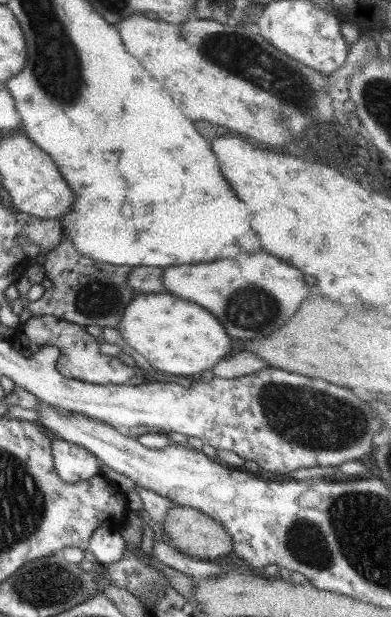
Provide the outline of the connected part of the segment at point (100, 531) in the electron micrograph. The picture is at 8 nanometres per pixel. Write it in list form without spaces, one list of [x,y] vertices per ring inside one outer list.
[[[99,527],[90,537],[88,550],[94,555],[100,567],[105,567],[122,558],[125,550],[124,540],[120,537],[119,531],[111,532],[107,528]]]

